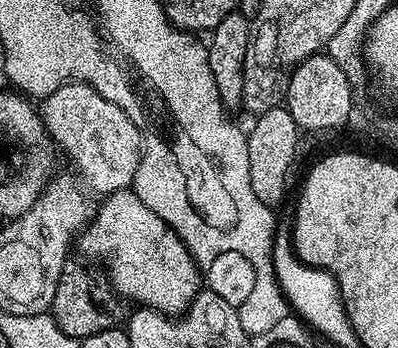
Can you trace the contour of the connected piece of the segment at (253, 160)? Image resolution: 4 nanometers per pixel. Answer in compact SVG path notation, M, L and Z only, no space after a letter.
M284 105L261 112L254 128L246 135L248 145L248 177L252 177L252 193L260 197L265 207L278 209L286 199L290 187L290 174L294 171L294 158L298 155L300 129L292 113Z

